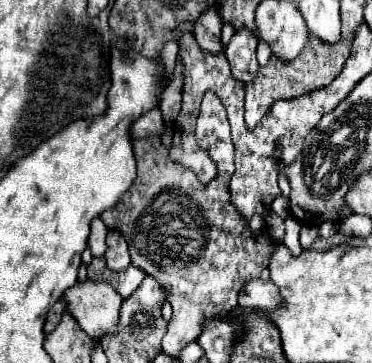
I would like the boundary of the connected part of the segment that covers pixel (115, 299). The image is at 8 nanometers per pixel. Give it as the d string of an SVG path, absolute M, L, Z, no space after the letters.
M76 283L66 293L68 311L74 315L78 325L100 339L100 335L114 335L118 327L118 313L122 297L108 283Z

